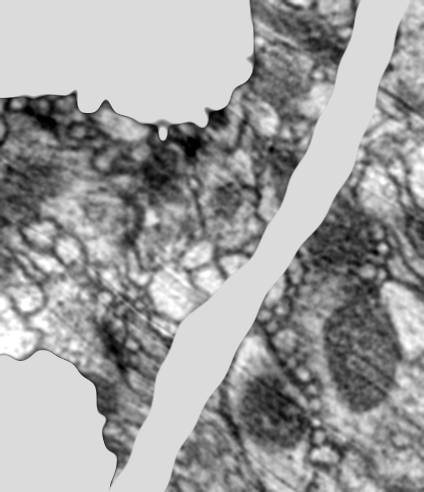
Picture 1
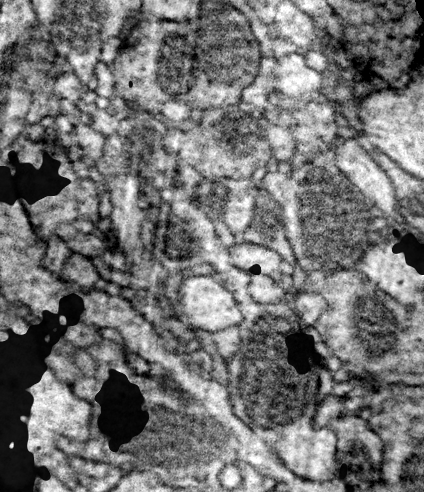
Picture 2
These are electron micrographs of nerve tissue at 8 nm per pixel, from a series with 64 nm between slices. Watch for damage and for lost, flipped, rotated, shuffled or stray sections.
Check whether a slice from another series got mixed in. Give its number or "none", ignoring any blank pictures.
none

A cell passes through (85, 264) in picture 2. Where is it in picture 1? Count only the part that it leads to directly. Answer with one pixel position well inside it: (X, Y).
(71, 254)

